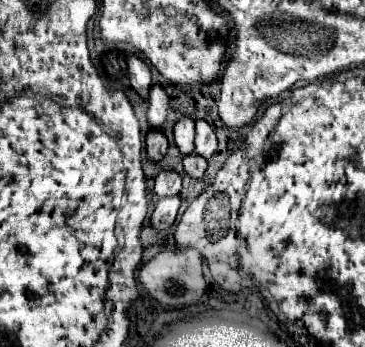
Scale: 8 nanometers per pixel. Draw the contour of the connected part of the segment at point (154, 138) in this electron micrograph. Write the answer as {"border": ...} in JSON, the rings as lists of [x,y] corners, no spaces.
{"border":[[[150,129],[148,135],[146,135],[146,151],[148,151],[148,157],[152,161],[160,161],[164,155],[166,155],[166,149],[168,149],[168,139],[164,135],[162,129]]]}

